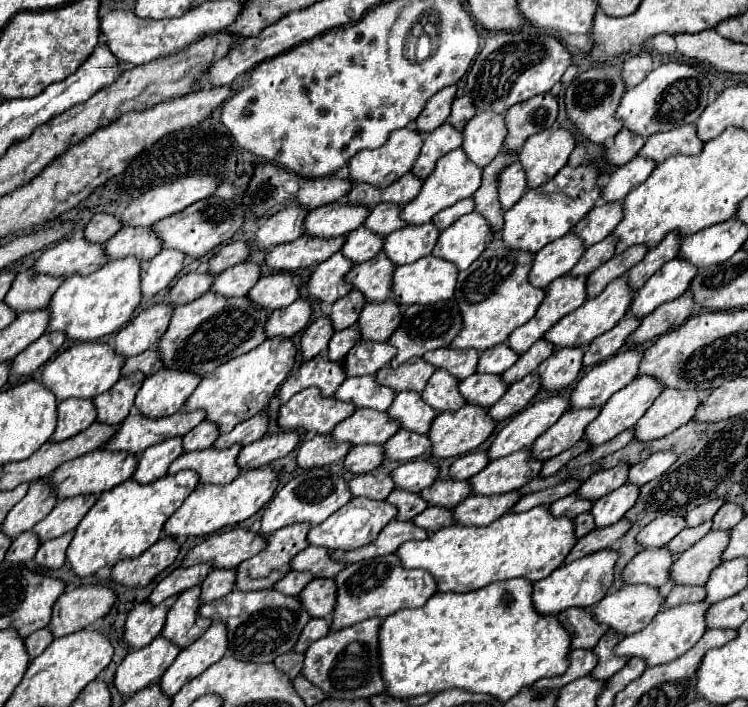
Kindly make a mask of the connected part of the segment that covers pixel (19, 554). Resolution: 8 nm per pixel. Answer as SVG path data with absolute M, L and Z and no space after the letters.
M23 532L11 542L11 546L7 550L7 556L5 556L5 562L9 562L9 564L29 562L35 556L37 548L39 548L37 536L33 532Z

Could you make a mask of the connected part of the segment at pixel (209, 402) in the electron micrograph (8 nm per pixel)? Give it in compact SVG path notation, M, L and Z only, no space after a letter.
M269 338L261 346L247 352L245 356L233 358L221 364L221 368L217 368L213 374L205 376L197 390L187 398L183 410L185 412L205 410L205 420L217 424L219 434L227 434L243 418L251 418L267 406L277 386L283 384L283 380L287 378L287 372L291 370L293 362L295 362L293 342L289 338Z

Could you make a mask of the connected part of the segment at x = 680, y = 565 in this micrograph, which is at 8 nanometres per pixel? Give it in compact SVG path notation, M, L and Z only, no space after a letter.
M709 532L705 538L701 538L697 544L693 544L689 550L685 550L671 566L671 582L675 586L687 584L687 586L703 586L711 574L713 568L721 564L721 552L725 550L729 532Z

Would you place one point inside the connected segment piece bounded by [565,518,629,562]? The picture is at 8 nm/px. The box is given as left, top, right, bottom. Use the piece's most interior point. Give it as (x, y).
(600, 538)

